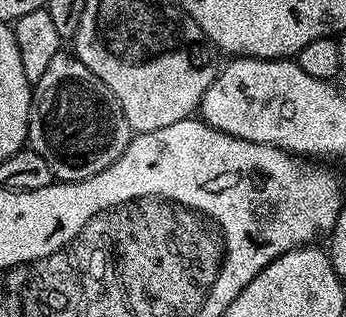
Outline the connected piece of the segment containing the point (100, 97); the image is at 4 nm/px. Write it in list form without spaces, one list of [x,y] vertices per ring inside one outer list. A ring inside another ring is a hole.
[[[72,52],[57,53],[43,79],[33,85],[28,148],[47,159],[57,181],[82,181],[111,167],[130,140],[131,130],[115,95]]]

